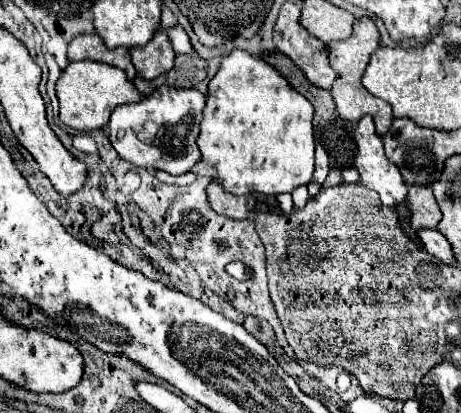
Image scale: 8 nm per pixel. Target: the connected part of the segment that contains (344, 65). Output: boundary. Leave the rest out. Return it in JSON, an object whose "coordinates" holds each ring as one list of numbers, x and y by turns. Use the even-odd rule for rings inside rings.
{"coordinates":[[360,17,360,19,354,21,352,35,344,41,330,43,328,51,330,51,330,65,338,73,336,83,332,85,332,97,334,97,334,103,336,103,336,109,338,109,340,117,346,119,346,121,358,121,362,115,372,115,372,119,376,123,376,131,380,135,384,135,394,121,392,107,390,107,390,103,384,103,384,99,366,91,366,87,362,85,362,75,364,75,364,69,368,65,368,59,370,59,372,51,376,51,378,47,380,47,378,27,374,25,374,21,370,17]]}

